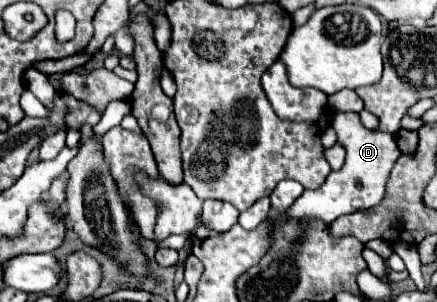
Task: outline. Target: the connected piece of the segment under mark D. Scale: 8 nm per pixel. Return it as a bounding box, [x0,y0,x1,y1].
[282,111,402,225]

